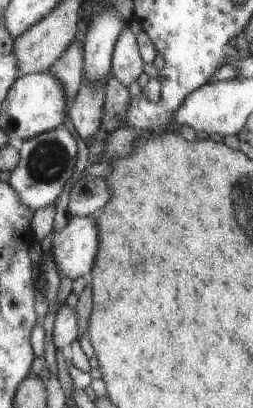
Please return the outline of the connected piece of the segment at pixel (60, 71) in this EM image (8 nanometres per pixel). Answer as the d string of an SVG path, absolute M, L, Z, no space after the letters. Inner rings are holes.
M76 37L48 70L53 72L63 84L69 105L82 85L84 65L81 37Z

